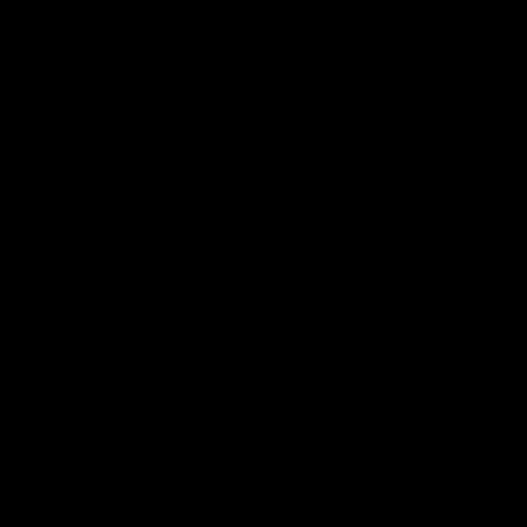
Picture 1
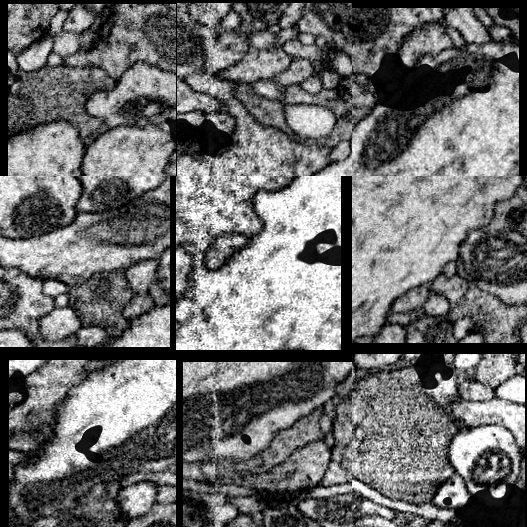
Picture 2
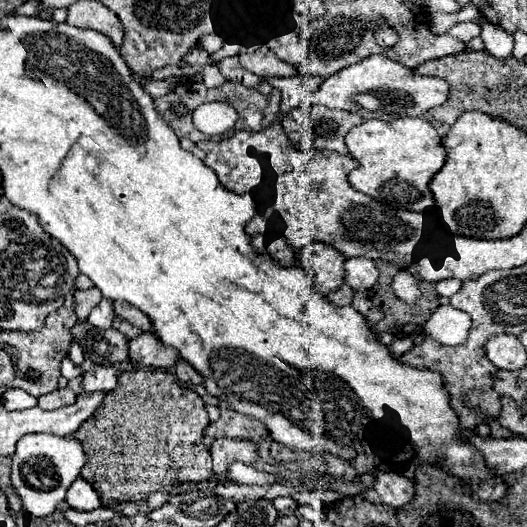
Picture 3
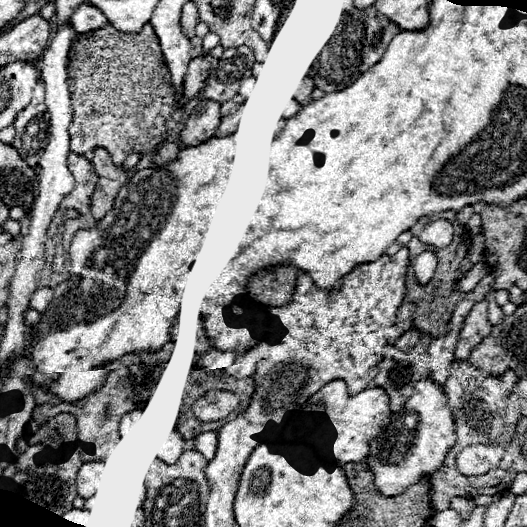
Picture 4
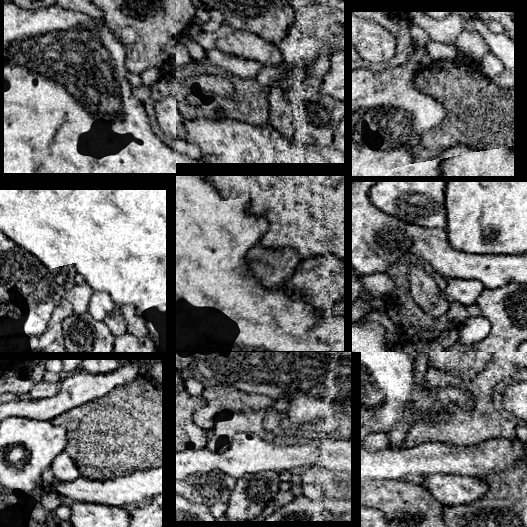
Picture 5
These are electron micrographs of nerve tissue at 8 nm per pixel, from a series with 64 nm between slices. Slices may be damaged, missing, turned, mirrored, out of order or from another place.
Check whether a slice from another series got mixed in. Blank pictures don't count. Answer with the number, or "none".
none

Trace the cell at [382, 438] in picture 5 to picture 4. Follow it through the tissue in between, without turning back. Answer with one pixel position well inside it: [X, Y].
[39, 302]

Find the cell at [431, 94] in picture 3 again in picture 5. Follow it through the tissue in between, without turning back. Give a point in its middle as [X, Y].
[380, 107]

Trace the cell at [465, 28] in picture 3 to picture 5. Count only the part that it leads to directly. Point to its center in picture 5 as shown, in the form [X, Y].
[441, 52]

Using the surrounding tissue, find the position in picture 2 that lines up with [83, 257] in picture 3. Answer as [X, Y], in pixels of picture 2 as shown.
[450, 243]

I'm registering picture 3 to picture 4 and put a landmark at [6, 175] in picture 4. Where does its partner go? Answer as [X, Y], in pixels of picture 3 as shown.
[249, 523]

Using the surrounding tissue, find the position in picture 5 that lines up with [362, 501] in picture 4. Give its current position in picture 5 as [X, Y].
[452, 131]

